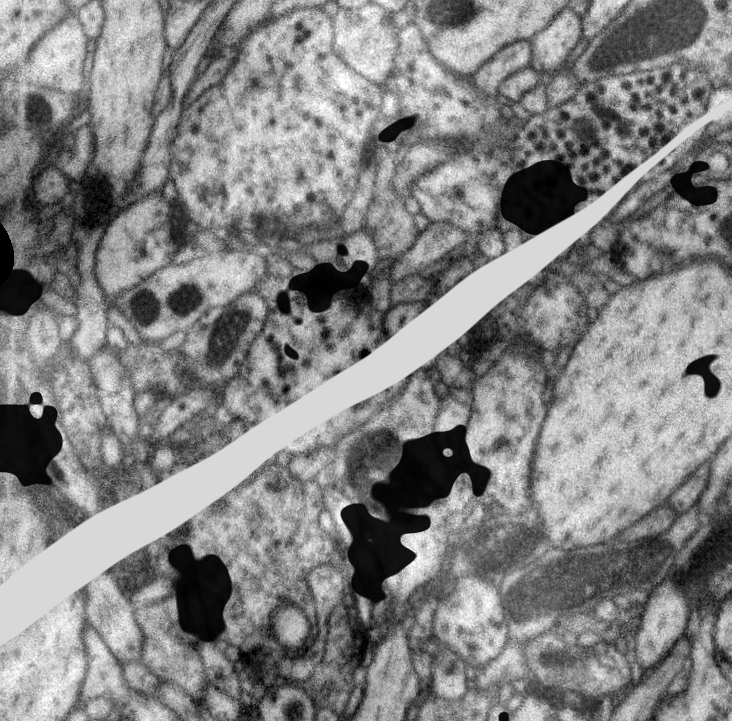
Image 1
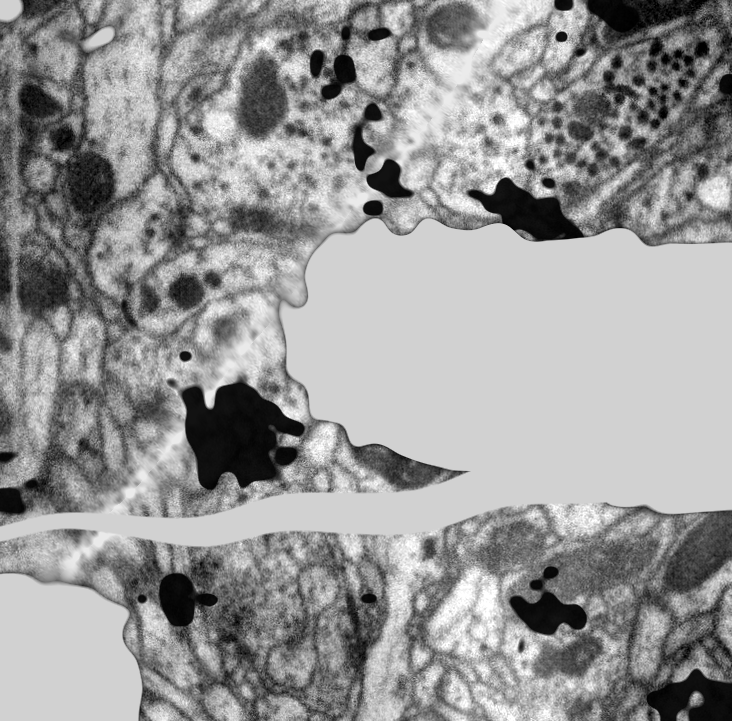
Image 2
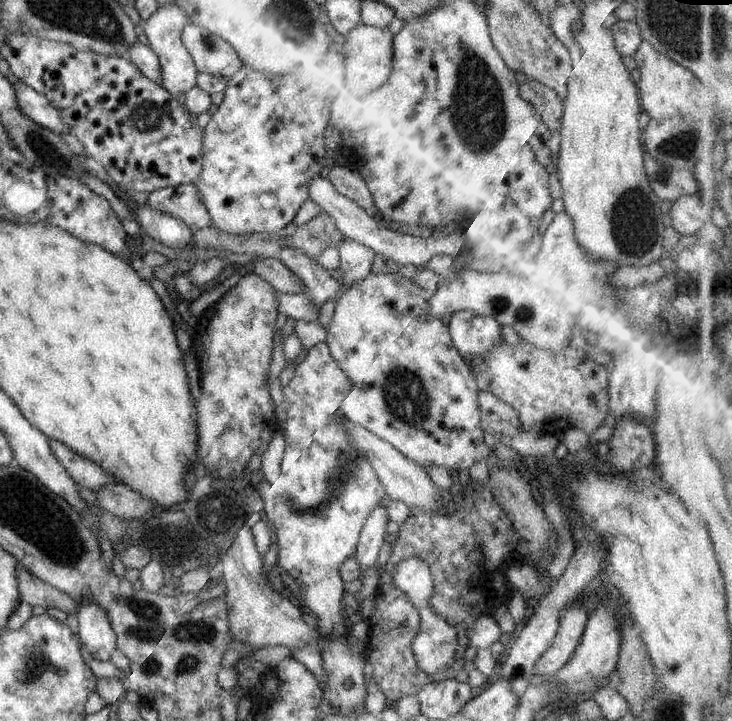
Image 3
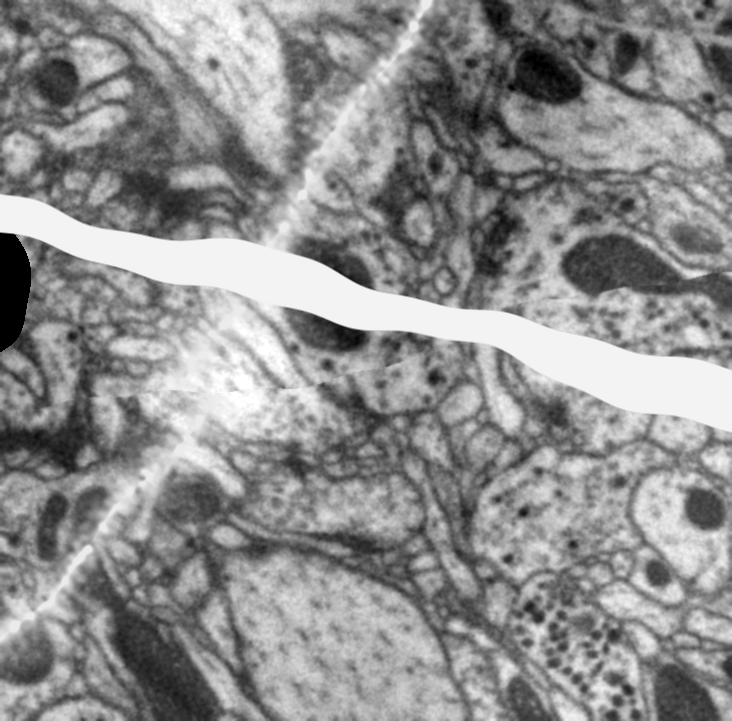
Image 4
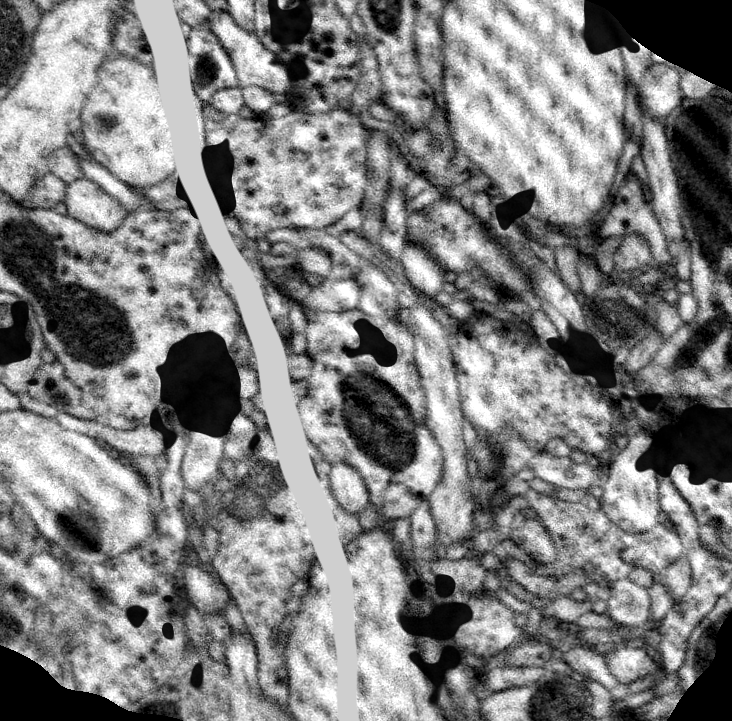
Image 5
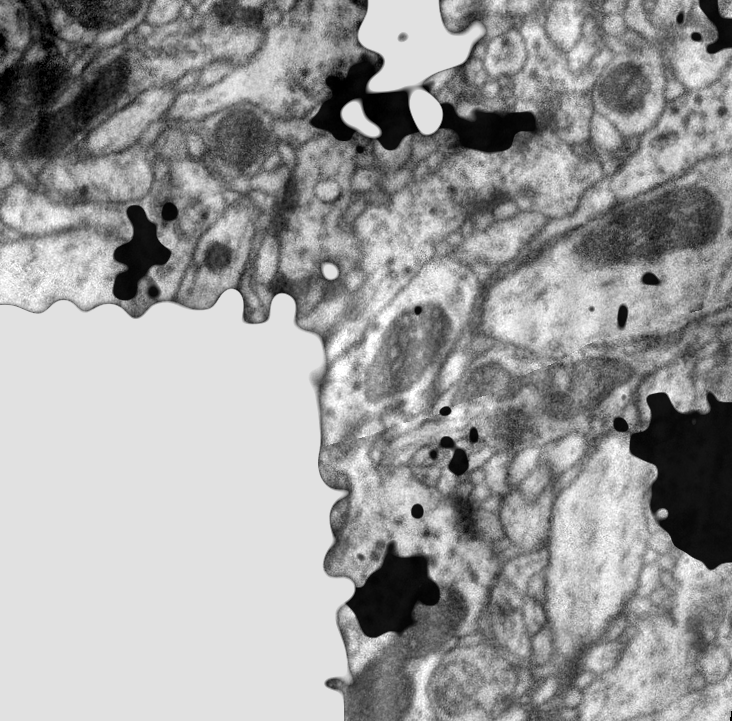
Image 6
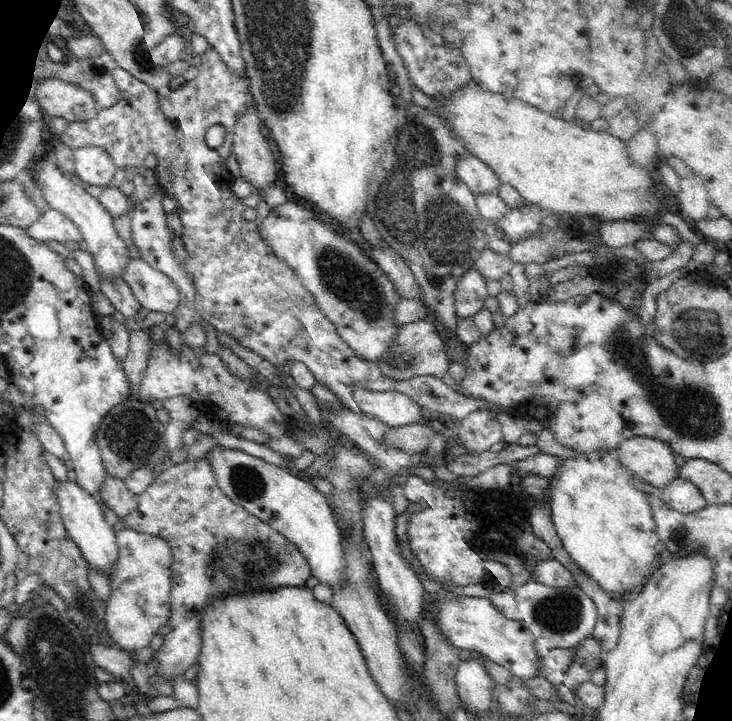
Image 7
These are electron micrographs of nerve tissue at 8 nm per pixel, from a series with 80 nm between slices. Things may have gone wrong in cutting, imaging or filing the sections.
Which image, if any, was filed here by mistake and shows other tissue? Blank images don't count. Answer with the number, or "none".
none

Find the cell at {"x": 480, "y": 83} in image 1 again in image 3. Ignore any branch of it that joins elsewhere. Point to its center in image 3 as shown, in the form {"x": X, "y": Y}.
{"x": 209, "y": 55}

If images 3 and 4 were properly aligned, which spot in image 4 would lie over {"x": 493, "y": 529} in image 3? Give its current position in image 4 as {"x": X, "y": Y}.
{"x": 205, "y": 185}

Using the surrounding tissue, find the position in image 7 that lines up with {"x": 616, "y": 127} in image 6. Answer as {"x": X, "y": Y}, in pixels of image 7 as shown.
{"x": 168, "y": 36}

